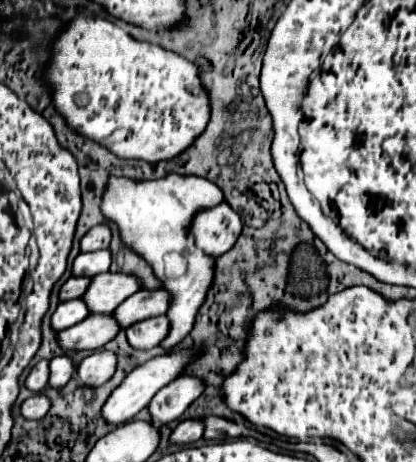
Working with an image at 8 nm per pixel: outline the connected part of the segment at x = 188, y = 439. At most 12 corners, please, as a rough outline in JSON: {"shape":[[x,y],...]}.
{"shape":[[187,419],[171,433],[171,443],[203,437],[203,419]]}

